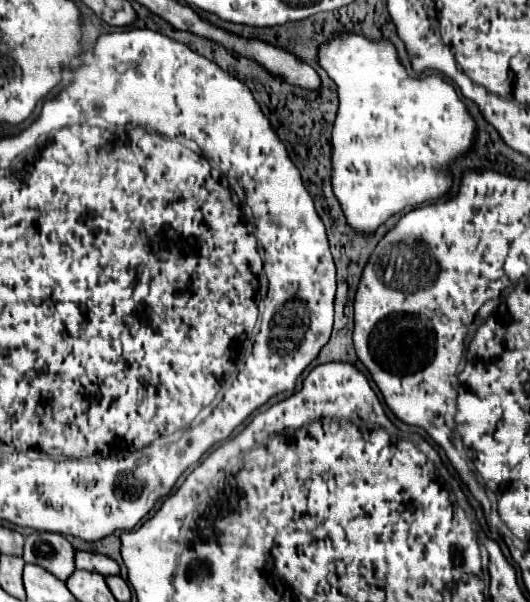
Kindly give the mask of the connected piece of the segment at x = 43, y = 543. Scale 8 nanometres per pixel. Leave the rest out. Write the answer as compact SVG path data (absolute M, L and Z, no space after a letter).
M33 532L25 538L23 546L25 562L43 566L59 580L67 580L69 574L75 570L73 554L75 550L67 542L67 538L53 532Z

